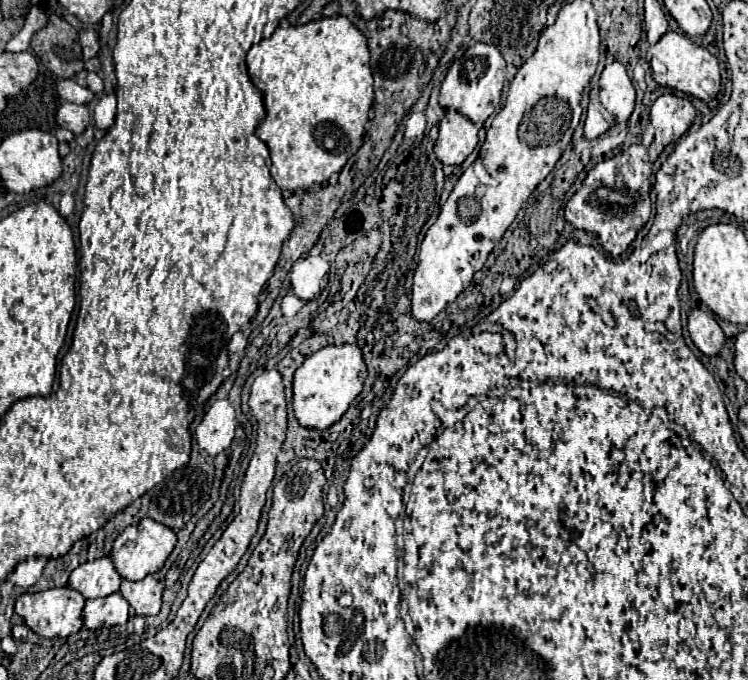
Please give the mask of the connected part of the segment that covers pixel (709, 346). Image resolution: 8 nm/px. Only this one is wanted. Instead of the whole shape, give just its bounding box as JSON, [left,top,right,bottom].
[688,309,726,355]

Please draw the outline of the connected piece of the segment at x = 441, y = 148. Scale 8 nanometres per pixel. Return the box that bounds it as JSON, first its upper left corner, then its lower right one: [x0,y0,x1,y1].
[434,111,478,165]

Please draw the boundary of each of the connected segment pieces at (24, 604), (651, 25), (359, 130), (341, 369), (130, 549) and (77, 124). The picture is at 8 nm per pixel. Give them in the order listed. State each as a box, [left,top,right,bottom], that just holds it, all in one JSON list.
[[14,587,86,637],[646,3,668,45],[246,17,374,191],[292,345,366,431],[110,519,176,581],[56,103,90,135]]

